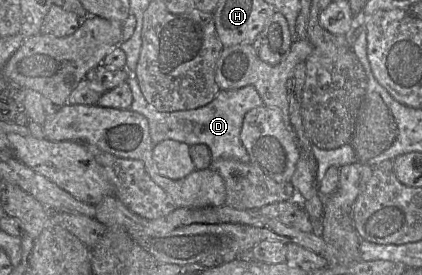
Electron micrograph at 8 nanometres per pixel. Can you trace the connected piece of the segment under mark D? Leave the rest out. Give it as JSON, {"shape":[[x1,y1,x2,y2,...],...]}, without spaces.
{"shape":[[129,73,126,82,133,96,130,109,143,115,148,120,154,145,163,140,176,140,189,146,204,144,209,147,213,161,234,159,247,164,251,163,249,155,241,142,240,133,247,112,264,105,253,85,232,90,220,90,210,103,197,109,159,112,145,100,134,73]]}

